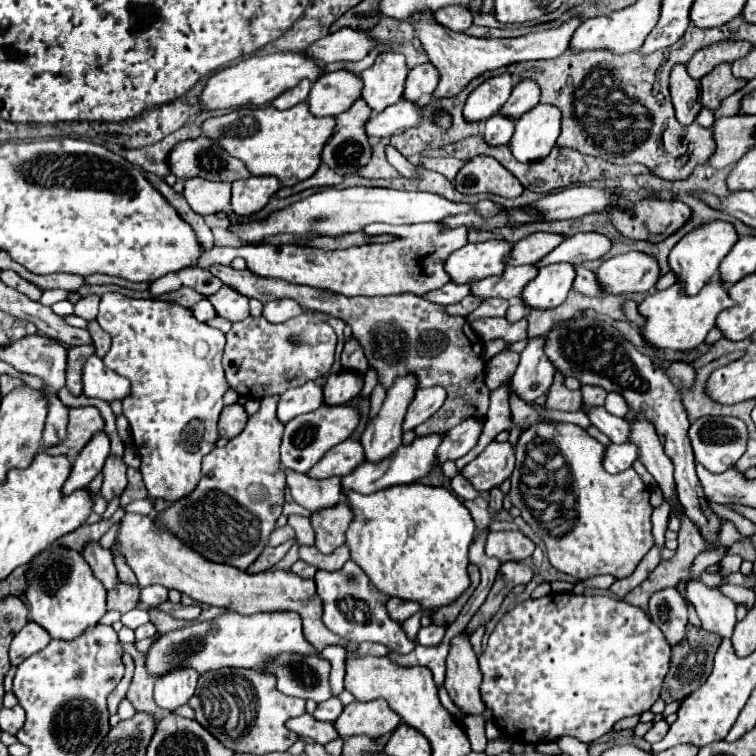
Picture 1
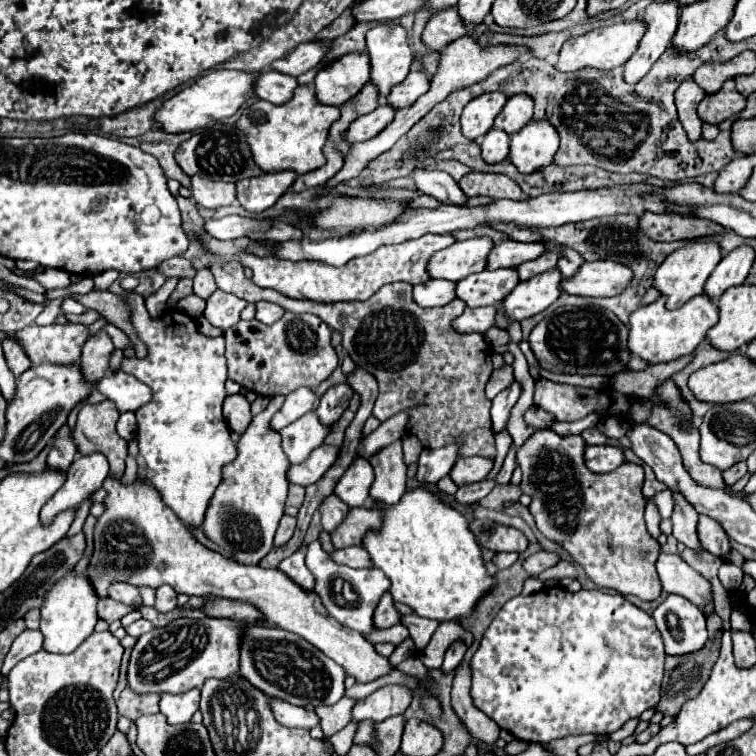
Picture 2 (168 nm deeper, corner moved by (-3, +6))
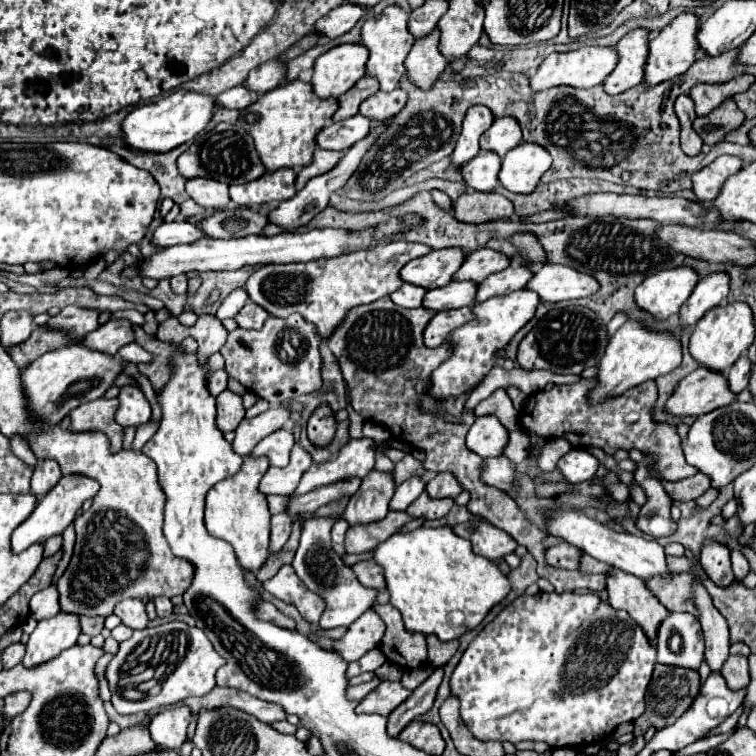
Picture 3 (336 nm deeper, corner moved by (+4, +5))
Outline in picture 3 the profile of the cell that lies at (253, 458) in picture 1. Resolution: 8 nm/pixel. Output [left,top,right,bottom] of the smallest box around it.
[204,457,270,573]

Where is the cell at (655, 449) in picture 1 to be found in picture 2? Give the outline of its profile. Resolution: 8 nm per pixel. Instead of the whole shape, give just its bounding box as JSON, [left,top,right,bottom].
[673,492,701,550]

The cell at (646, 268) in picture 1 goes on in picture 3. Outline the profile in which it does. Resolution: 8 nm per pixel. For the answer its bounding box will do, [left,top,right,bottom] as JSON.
[526,265,598,303]

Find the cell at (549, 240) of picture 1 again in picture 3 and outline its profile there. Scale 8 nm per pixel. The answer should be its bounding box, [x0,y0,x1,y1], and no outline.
[454,247,510,283]

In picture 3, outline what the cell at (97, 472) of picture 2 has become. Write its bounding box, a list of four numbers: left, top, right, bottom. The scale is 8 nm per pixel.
[10,475,100,553]

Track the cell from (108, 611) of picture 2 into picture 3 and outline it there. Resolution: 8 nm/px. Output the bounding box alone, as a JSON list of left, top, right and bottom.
[80,617,104,637]

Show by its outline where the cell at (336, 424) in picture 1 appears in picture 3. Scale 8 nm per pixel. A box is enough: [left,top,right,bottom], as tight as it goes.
[250,429,294,467]

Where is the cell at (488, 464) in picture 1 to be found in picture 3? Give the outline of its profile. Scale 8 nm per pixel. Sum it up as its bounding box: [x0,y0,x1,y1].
[426,473,462,499]

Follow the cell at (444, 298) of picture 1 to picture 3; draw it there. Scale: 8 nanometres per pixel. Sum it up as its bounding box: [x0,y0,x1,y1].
[390,283,426,307]

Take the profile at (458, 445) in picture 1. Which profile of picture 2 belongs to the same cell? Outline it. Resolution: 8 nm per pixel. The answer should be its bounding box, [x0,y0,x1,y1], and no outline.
[417,444,457,482]

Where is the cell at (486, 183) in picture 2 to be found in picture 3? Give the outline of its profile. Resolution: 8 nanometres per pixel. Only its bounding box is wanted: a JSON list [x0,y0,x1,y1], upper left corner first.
[454,191,514,223]

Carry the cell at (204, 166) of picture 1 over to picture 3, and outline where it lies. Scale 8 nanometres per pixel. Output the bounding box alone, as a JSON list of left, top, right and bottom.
[178,123,266,185]

